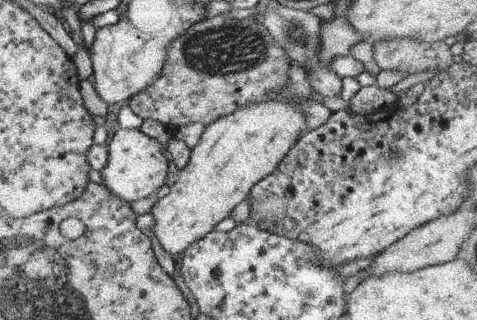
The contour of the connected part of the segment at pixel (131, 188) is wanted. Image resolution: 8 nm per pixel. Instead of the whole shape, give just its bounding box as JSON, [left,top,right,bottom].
[100,129,168,203]

